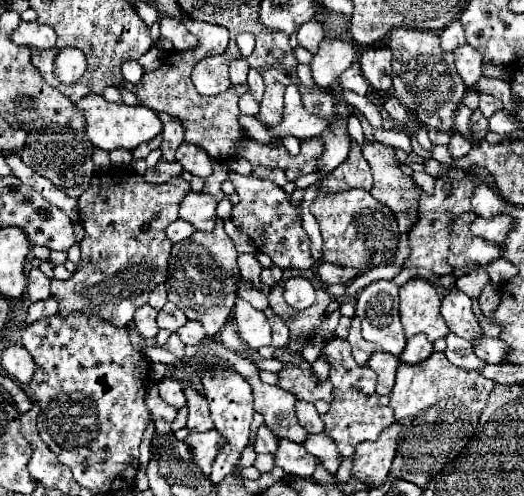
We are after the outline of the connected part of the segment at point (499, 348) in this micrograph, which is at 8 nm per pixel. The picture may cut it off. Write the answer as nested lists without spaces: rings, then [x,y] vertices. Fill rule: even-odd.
[[[479,337],[479,341],[473,341],[473,349],[479,357],[483,357],[487,363],[501,363],[501,359],[507,353],[507,343],[499,337]]]

